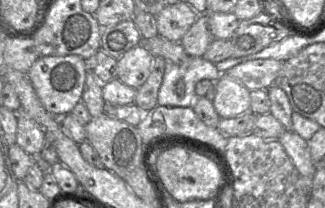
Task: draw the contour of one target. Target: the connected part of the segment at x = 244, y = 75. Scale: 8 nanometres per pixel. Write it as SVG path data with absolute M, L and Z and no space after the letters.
M256 59L256 60L247 61L247 62L238 64L230 68L225 73L221 73L221 74L227 74L231 78L236 79L250 91L257 90L257 89L267 90L270 86L274 84L274 80L276 79L281 67L282 67L282 61L280 60Z

